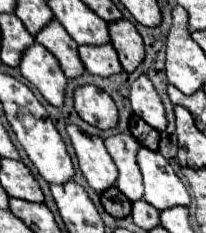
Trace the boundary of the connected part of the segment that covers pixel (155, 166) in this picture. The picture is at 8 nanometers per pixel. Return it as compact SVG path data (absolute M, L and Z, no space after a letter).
M138 150L138 166L144 176L144 200L154 208L164 210L170 206L188 206L190 196L182 180L174 174L170 162L154 150Z

